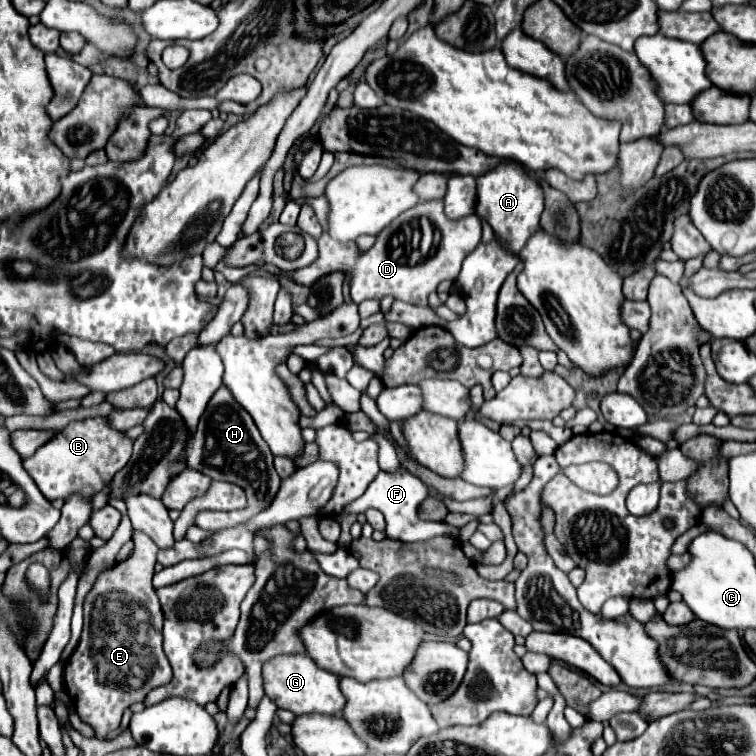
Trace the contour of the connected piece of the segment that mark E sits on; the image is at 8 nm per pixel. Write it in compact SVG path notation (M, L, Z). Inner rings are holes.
M138 530L134 532L132 540L134 540L134 552L126 560L122 560L122 562L114 564L112 568L108 568L106 572L102 572L98 576L94 588L88 592L88 596L86 596L86 632L82 634L80 644L76 646L74 654L70 656L70 660L64 668L66 692L72 698L80 720L84 724L92 726L100 740L104 740L104 736L108 732L112 732L120 726L124 710L128 706L132 706L134 702L142 702L152 688L162 686L172 678L170 662L162 650L164 616L162 616L160 602L158 602L158 596L152 586L158 548L146 534L142 534ZM138 604L142 604L144 608L150 606L150 610L136 610ZM116 614L126 614L126 616L118 622Z

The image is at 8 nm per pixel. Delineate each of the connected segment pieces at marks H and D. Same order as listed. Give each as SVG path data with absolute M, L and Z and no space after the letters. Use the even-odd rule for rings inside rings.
M220 386L218 392L210 398L208 408L198 422L196 436L190 442L190 448L208 448L208 458L224 458L224 474L240 474L240 478L248 478L246 508L234 512L200 512L196 516L196 526L212 532L232 528L244 524L272 504L282 482L282 478L274 470L274 456L268 444L262 440L252 416L234 400L234 396L230 396L230 390L226 386Z
M326 196L310 198L310 200L298 198L296 202L298 204L308 202L320 220L322 236L318 238L318 248L320 248L318 260L298 272L284 272L270 264L264 264L260 268L274 274L276 278L288 278L290 282L294 282L298 286L306 286L306 288L310 288L310 284L314 284L314 280L320 280L322 276L328 276L330 272L344 272L350 276L350 296L358 304L368 298L384 298L390 294L396 300L402 300L408 304L428 306L430 292L434 292L442 280L458 278L462 260L480 244L480 238L482 238L482 224L474 214L464 216L460 220L450 220L444 214L442 200L428 200L428 202L422 202L410 210L406 210L402 216L398 216L390 226L386 226L376 236L376 244L370 250L360 252L356 242L350 242L350 244L336 242L326 232L326 212L330 212ZM420 218L432 218L432 226L436 226L436 236L432 236L430 250L426 250L426 254L420 250L420 244L416 244L412 240L412 228L408 224L410 220L420 220Z

